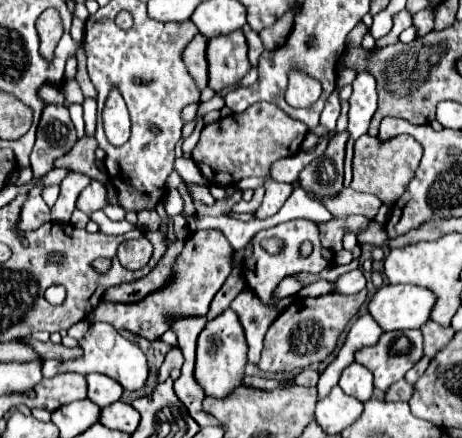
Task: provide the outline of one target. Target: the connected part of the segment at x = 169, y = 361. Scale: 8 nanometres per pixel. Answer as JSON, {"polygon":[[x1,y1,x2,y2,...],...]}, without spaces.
{"polygon":[[173,347,165,357,161,368,159,368,159,376,157,376,157,382,161,383,163,380,169,378,169,372,178,368,180,369,183,365,184,357,178,347]]}

